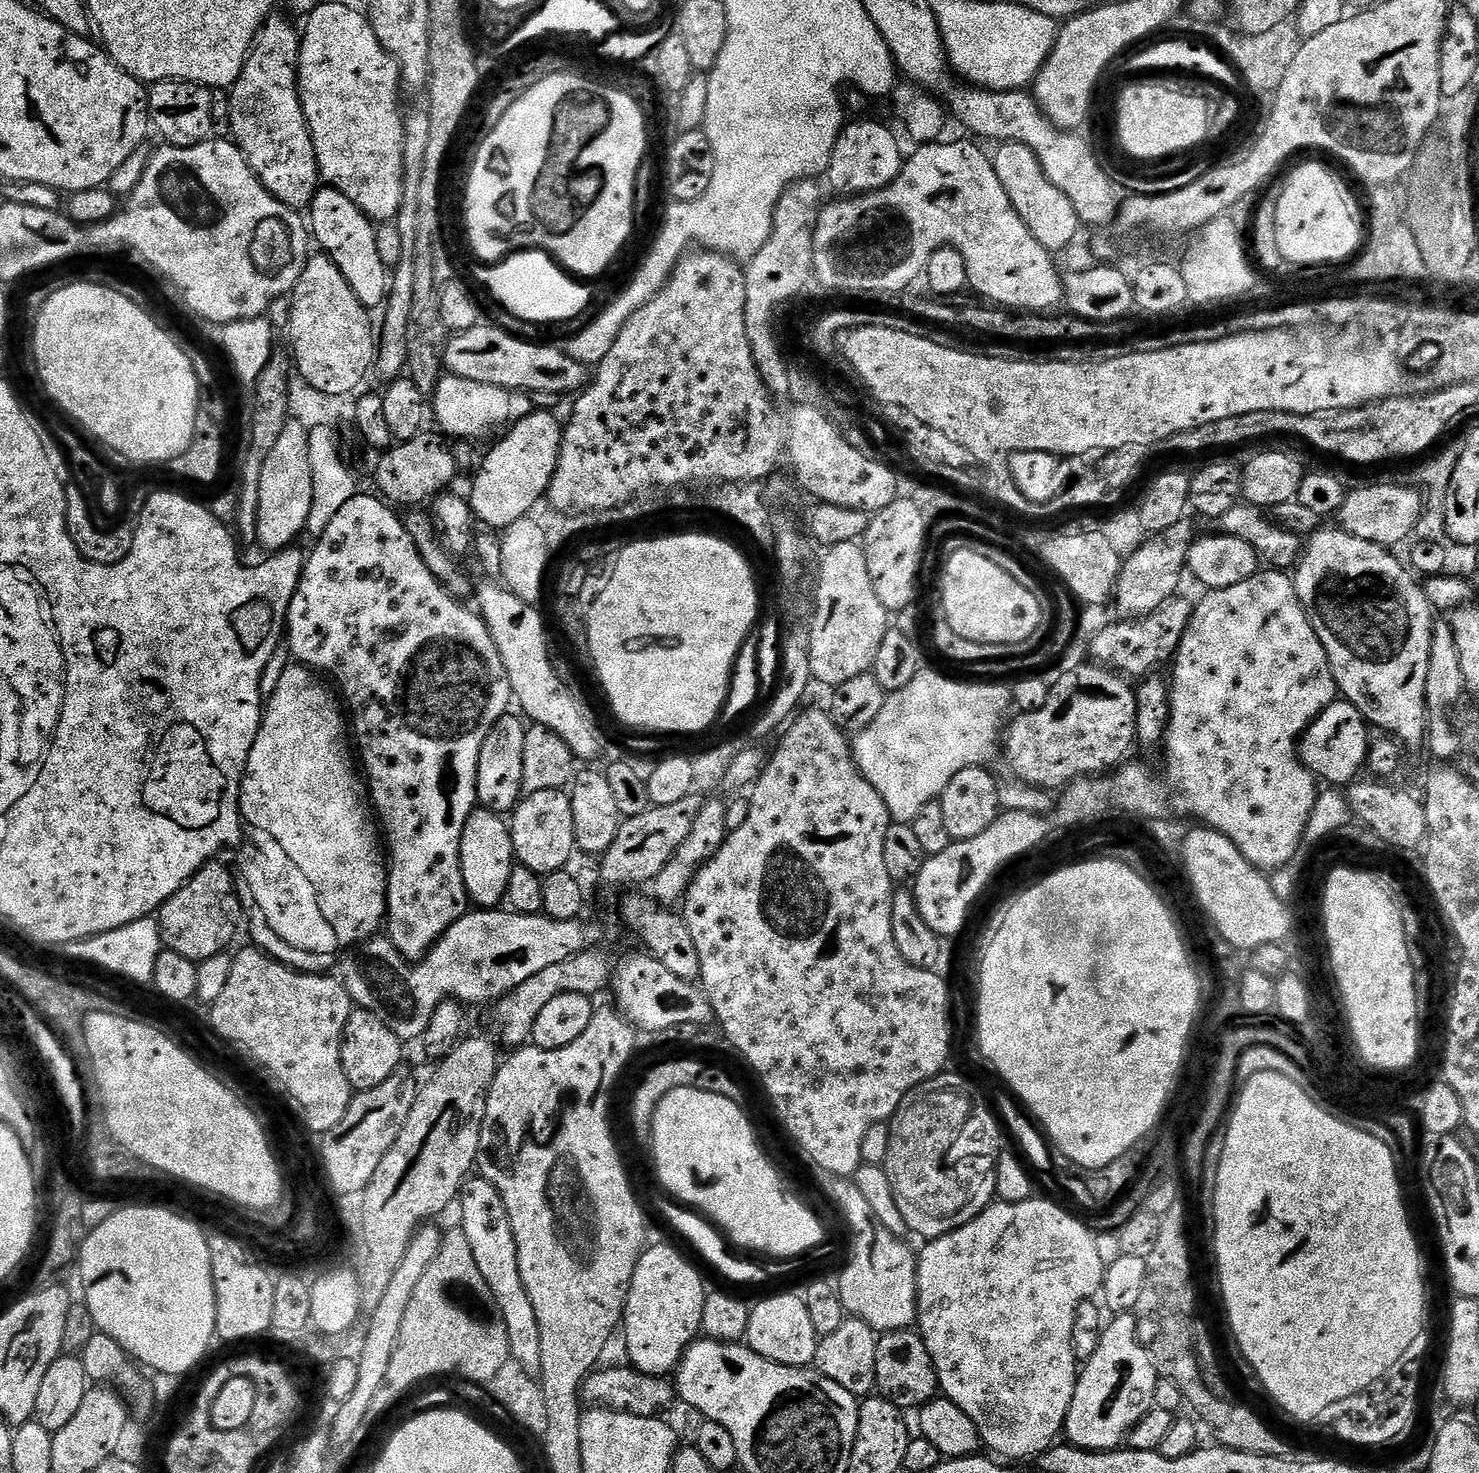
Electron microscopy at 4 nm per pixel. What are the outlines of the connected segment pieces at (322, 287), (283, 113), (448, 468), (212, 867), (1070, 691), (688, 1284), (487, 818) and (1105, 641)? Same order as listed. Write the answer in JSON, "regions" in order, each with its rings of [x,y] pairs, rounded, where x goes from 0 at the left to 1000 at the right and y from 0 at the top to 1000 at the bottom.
{"regions":[[[[216,175],[219,177],[209,176],[206,180],[205,185],[203,185],[201,191],[198,194],[196,199],[196,204],[197,207],[195,209],[195,231],[197,233],[197,239],[196,238],[197,244],[199,245],[199,250],[201,255],[212,263],[212,265],[216,265],[219,269],[224,270],[229,270],[229,269],[235,269],[243,260],[246,258],[246,252],[249,252],[250,245],[253,242],[253,225],[249,223],[249,217],[247,215],[247,210],[242,205],[242,202],[234,195],[230,189],[230,184],[228,183],[227,180],[224,179],[224,176]]],[[[179,18],[173,23],[173,29],[168,37],[164,50],[156,60],[157,66],[154,68],[154,84],[157,86],[156,94],[159,96],[170,117],[176,122],[176,126],[195,142],[205,142],[211,138],[211,134],[215,130],[215,117],[214,116],[214,105],[211,101],[211,92],[208,90],[208,84],[206,82],[206,75],[203,71],[203,60],[201,59],[201,46],[203,39],[204,22],[197,19],[192,19],[190,22],[183,22]]],[[[289,295],[281,296],[279,299],[268,301],[256,311],[258,312],[255,314],[254,318],[252,320],[252,326],[254,328],[254,333],[256,338],[265,344],[271,342],[272,344],[276,345],[278,342],[287,342],[289,339],[290,341],[293,338],[298,336],[302,332],[300,331],[308,323],[308,312],[306,310],[305,305],[295,296],[289,296]]],[[[141,585],[135,589],[120,605],[109,615],[107,620],[108,640],[113,646],[122,648],[129,654],[135,656],[137,652],[151,649],[155,646],[157,637],[160,635],[160,629],[164,627],[164,614],[161,608],[161,600],[149,585]]],[[[738,453],[728,453],[715,460],[702,482],[688,485],[688,489],[681,492],[677,513],[679,511],[682,523],[690,533],[719,536],[728,530],[754,522],[762,514],[760,513],[769,502],[766,465],[746,453]]],[[[452,845],[436,847],[422,882],[421,905],[424,925],[438,934],[451,935],[456,932],[462,916],[474,906],[477,879],[473,862],[458,848]]],[[[329,550],[320,551],[314,559],[311,570],[311,593],[316,610],[323,617],[335,618],[341,614],[342,599],[348,589],[345,562],[337,553]]],[[[789,409],[770,420],[761,420],[757,424],[749,424],[738,432],[738,445],[742,451],[761,460],[774,460],[782,456],[784,451],[792,449],[798,438],[805,415],[798,410]]]]}

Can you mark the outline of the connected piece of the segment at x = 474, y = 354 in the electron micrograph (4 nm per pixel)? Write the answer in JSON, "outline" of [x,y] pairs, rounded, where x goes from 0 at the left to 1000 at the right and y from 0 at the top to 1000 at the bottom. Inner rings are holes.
{"outline":[[[323,221],[309,225],[302,232],[300,236],[299,247],[305,255],[311,257],[316,257],[322,259],[325,262],[334,263],[347,263],[346,265],[349,267],[362,267],[366,266],[368,269],[381,269],[383,266],[389,267],[397,261],[399,257],[399,253],[394,247],[391,247],[388,243],[385,243],[383,238],[376,236],[367,236],[365,234],[356,234],[354,231],[351,231],[349,228],[346,228],[343,225],[340,225],[338,223],[327,223]]]}

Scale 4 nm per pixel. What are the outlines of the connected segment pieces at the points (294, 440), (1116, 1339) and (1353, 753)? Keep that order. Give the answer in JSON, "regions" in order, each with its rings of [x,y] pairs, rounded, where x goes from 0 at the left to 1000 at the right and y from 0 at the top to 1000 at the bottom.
{"regions":[[[[193,292],[190,294],[185,303],[178,310],[176,319],[172,367],[183,376],[197,371],[201,367],[199,366],[206,360],[211,342],[208,295],[205,293],[199,293]]],[[[757,892],[747,904],[743,905],[738,921],[730,929],[728,943],[719,963],[719,977],[732,986],[751,986],[758,982],[758,978],[780,955],[783,935],[773,914],[768,907],[768,895]]],[[[901,475],[896,478],[887,492],[881,497],[878,503],[878,516],[890,530],[898,534],[911,534],[918,529],[925,515],[926,507],[926,492],[922,485],[911,475]]]]}

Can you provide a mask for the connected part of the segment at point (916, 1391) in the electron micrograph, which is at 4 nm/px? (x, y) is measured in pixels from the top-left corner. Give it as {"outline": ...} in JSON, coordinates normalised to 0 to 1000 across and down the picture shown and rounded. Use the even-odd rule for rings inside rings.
{"outline":[[[617,903],[598,904],[592,910],[591,942],[597,950],[609,957],[621,957],[634,947],[633,931],[621,906]],[[595,944],[595,945],[594,945]]]}

